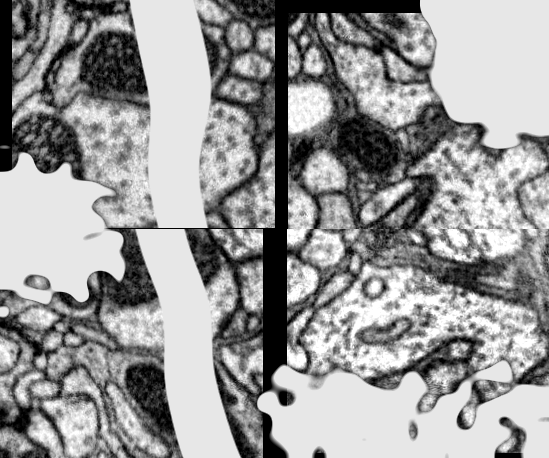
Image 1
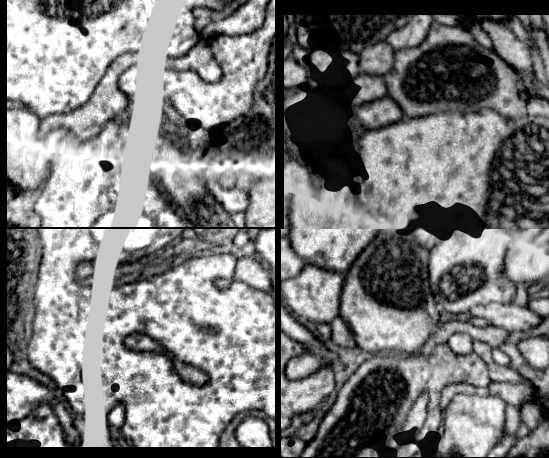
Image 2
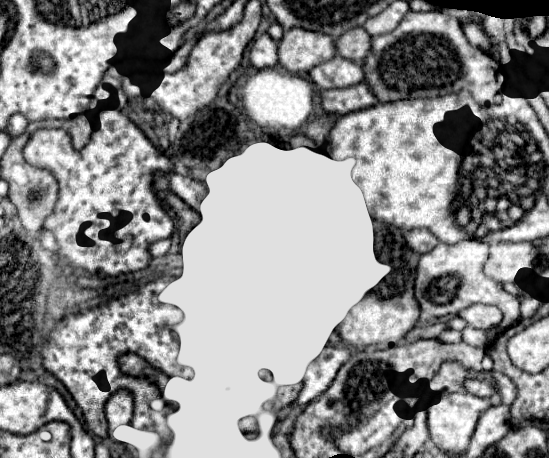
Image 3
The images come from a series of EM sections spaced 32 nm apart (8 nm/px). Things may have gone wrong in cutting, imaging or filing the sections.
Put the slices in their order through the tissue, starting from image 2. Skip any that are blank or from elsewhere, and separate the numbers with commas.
2, 1, 3

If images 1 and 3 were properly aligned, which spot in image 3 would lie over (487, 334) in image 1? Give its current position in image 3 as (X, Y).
(100, 345)

